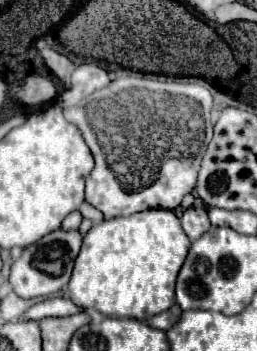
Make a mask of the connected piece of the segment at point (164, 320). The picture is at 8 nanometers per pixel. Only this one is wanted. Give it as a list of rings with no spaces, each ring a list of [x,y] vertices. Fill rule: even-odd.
[[[174,304],[172,308],[168,308],[168,310],[152,316],[152,318],[148,318],[146,324],[152,326],[152,328],[156,328],[156,330],[166,332],[166,330],[170,330],[180,320],[180,316],[182,316],[182,308],[178,304]]]

